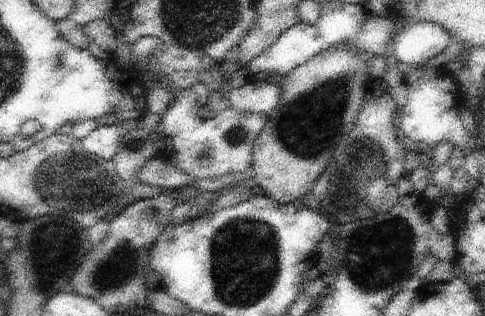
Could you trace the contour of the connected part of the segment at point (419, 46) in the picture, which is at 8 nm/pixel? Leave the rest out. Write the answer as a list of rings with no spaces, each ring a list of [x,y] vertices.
[[[431,19],[420,23],[410,21],[395,35],[392,53],[396,63],[424,68],[432,57],[444,52],[453,42],[457,42],[457,38],[440,23]]]

